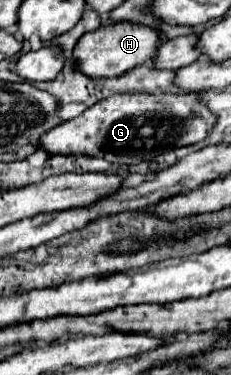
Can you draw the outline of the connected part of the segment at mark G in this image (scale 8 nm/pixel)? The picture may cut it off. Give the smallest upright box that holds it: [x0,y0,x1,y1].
[39,94,215,164]

